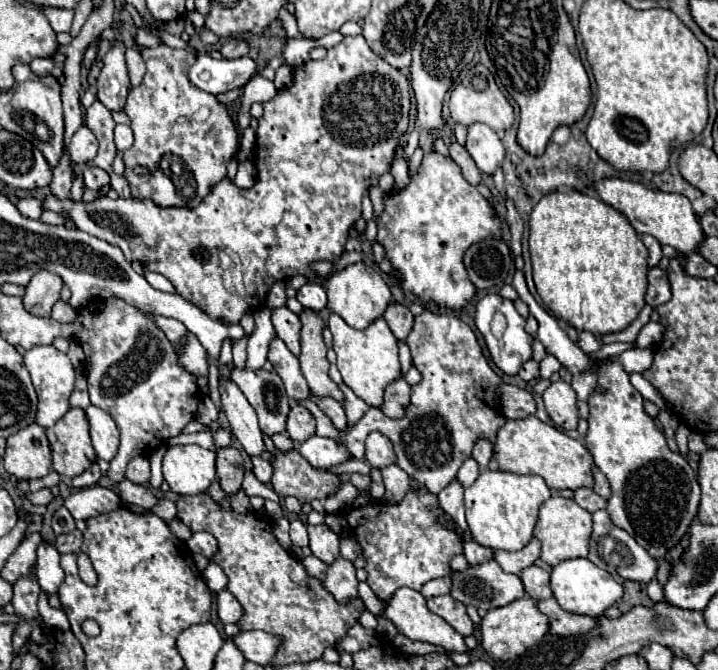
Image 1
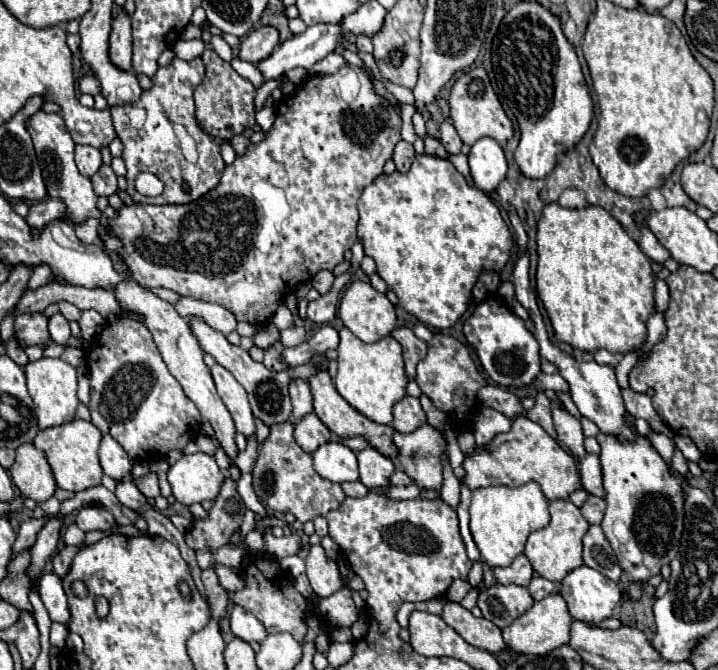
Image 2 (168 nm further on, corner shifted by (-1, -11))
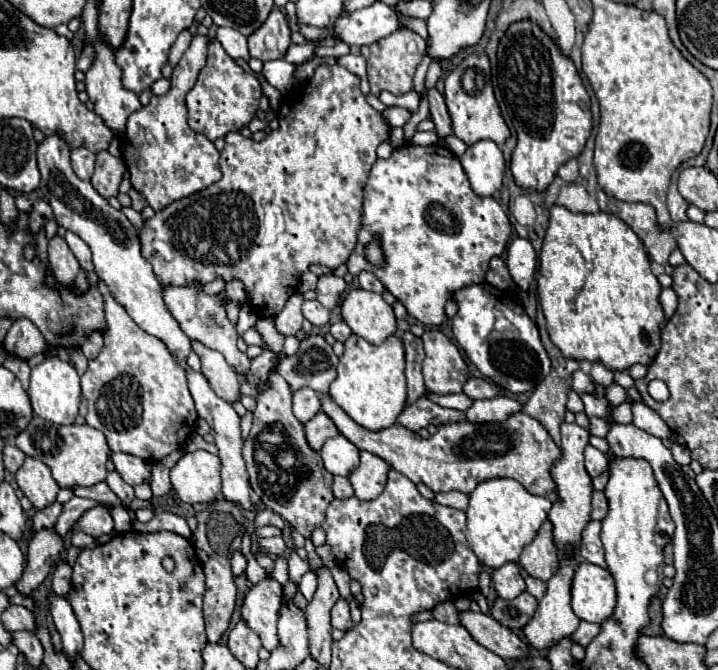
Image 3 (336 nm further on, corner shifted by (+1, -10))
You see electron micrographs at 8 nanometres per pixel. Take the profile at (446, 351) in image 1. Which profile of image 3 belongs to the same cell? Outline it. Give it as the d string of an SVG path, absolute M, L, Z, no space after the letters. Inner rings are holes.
M428 330L422 334L426 358L422 364L422 374L426 388L434 394L456 394L462 392L468 380L468 366L460 350L438 330Z

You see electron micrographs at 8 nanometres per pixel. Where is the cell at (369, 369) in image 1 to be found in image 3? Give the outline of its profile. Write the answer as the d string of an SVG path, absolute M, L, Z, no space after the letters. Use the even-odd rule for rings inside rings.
M352 334L344 342L344 354L338 364L338 378L330 384L330 398L366 430L384 430L392 426L406 406L406 378L404 378L404 348L396 336L384 344L374 346L364 338Z

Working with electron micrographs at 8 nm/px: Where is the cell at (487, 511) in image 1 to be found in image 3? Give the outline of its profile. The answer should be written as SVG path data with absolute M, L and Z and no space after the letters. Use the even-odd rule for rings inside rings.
M494 478L480 482L476 490L470 494L470 506L466 510L466 540L472 552L480 558L480 562L488 568L500 568L506 562L518 562L520 552L526 544L530 544L540 528L540 524L548 518L548 510L552 502L544 496L532 496L520 482L510 478Z

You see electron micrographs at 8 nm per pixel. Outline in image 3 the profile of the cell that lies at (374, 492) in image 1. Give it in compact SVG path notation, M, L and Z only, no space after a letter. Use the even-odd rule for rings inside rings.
M440 492L436 494L434 498L438 504L444 504L444 506L450 506L450 508L456 508L456 510L466 510L468 508L468 496L462 494L462 492Z

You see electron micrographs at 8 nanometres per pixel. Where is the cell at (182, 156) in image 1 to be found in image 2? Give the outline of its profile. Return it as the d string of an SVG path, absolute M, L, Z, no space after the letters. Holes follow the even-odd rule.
M174 57L166 67L158 67L156 75L152 77L152 87L148 91L142 91L142 97L136 103L130 105L120 105L120 107L110 107L112 121L116 135L124 143L124 153L122 159L126 163L126 181L128 181L128 195L136 203L150 203L150 205L184 205L200 199L208 191L212 191L220 183L220 175L224 171L224 159L220 153L224 139L216 139L208 133L202 131L200 123L196 123L196 107L194 107L194 89L204 81L204 63L202 59L192 59L192 61L182 61ZM130 107L142 107L146 109L146 121L140 129L134 129L130 125ZM172 123L182 123L186 131L194 137L196 147L198 147L198 161L188 163L182 155L180 141L174 133ZM140 171L150 171L154 173L162 183L164 183L164 193L158 197L144 197L134 189L134 179Z

